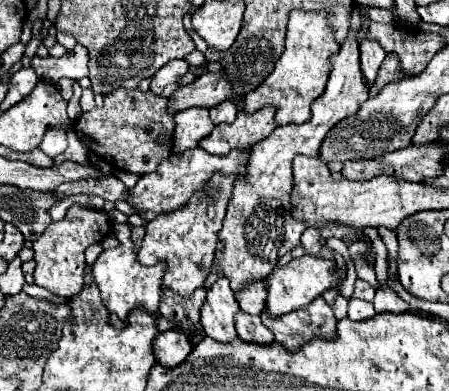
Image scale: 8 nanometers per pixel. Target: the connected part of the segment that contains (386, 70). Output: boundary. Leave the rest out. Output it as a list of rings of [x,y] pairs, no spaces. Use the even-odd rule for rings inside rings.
[[[392,53],[386,55],[386,59],[380,65],[380,73],[374,81],[374,85],[370,87],[368,95],[376,97],[376,93],[380,93],[380,89],[390,83],[390,81],[400,81],[400,79],[408,79],[408,73],[400,73],[400,61],[396,61],[396,57],[392,57]]]

